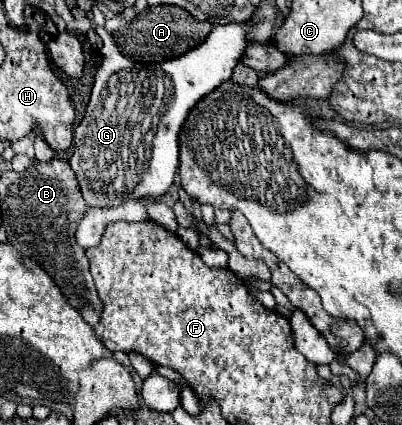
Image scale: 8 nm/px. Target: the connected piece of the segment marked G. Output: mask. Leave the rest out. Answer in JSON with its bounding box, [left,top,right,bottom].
[69,18,253,208]

